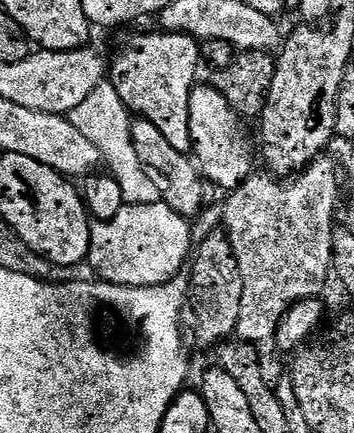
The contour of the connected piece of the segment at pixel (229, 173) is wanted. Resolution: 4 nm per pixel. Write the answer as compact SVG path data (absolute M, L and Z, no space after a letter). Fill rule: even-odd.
M212 86L194 87L191 94L191 138L193 139L192 155L203 173L204 179L210 185L218 184L224 190L238 188L249 179L253 168L255 152L249 149L249 140L241 129L242 117L219 94L219 90Z

